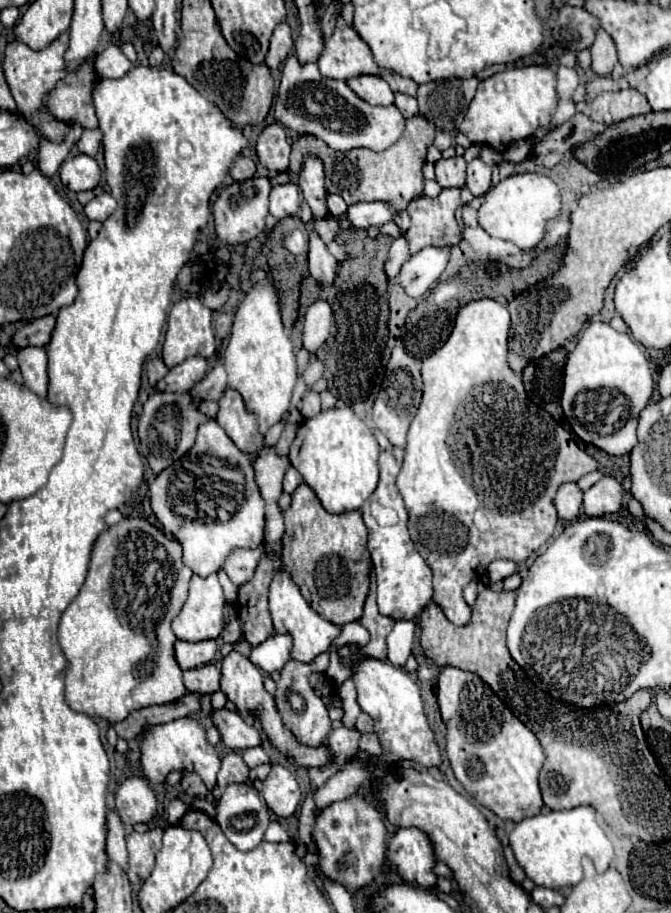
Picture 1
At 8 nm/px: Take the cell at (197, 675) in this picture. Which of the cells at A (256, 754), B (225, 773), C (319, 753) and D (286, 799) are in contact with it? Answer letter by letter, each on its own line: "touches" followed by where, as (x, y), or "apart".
A: apart
B: apart
C: touches (220, 676)
D: apart

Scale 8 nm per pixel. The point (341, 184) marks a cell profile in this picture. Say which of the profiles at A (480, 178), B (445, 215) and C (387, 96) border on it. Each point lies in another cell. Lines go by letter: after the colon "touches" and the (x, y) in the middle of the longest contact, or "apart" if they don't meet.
A: apart
B: touches (413, 199)
C: apart

